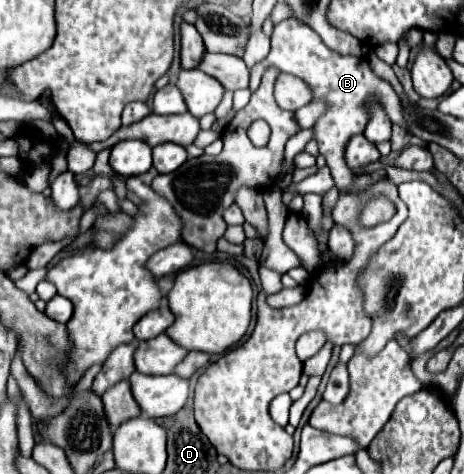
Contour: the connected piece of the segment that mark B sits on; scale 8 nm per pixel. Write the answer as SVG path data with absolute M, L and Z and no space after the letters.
M294 18L282 20L274 26L270 54L262 62L258 62L256 68L250 70L250 90L252 92L258 88L264 68L268 68L268 66L278 66L282 72L302 78L312 88L316 100L320 98L330 104L328 112L314 124L314 132L316 132L316 142L318 142L320 154L326 158L326 164L332 170L332 178L334 178L340 194L350 190L352 178L354 178L354 174L350 172L350 168L346 166L346 160L344 160L346 140L350 140L350 136L364 132L366 122L368 122L364 102L368 98L372 98L372 96L380 98L392 124L398 124L402 130L406 130L406 124L402 124L402 106L400 106L398 94L392 90L392 86L388 82L378 78L370 70L368 60L356 58L356 56L342 56L342 54L336 54L334 50L328 50L328 46L322 42L322 38L312 28L306 24L300 24Z

